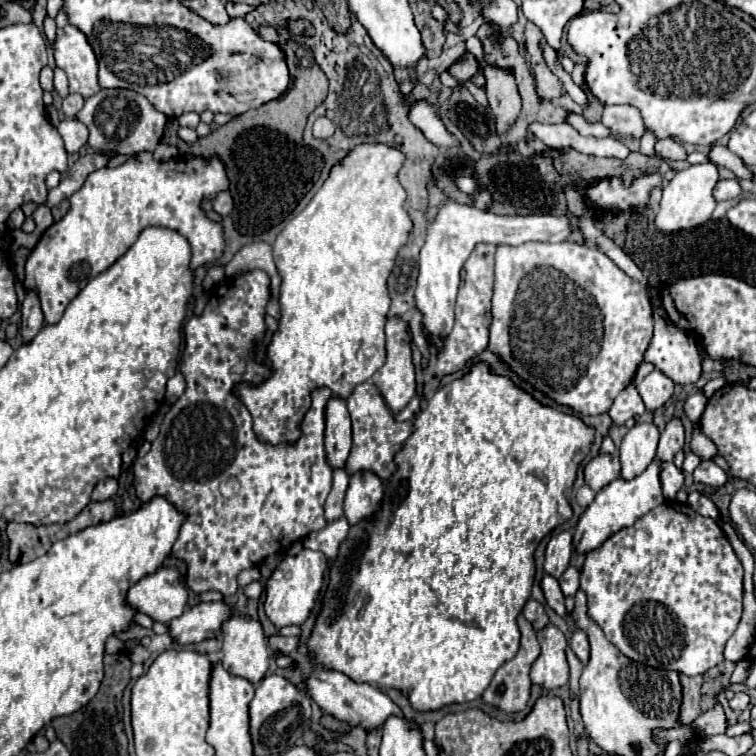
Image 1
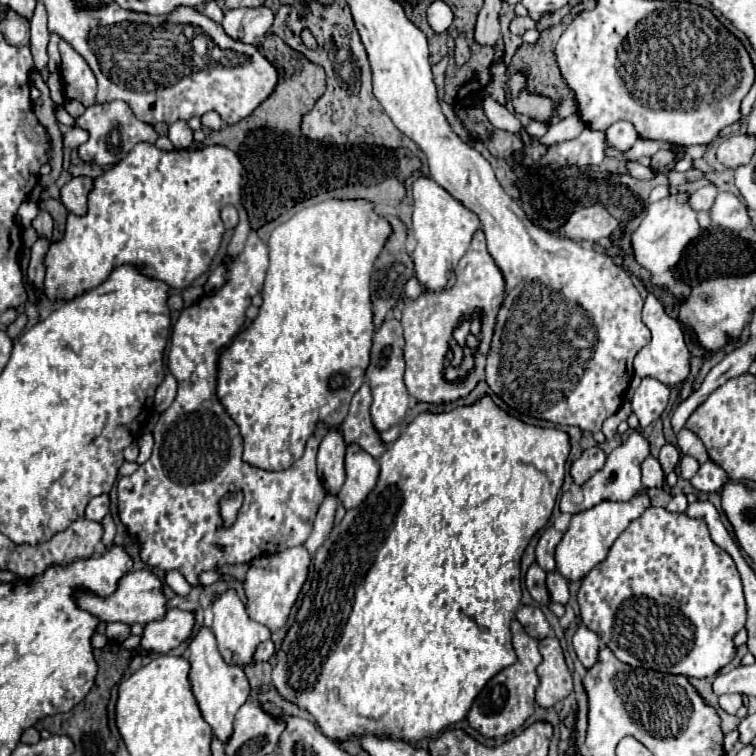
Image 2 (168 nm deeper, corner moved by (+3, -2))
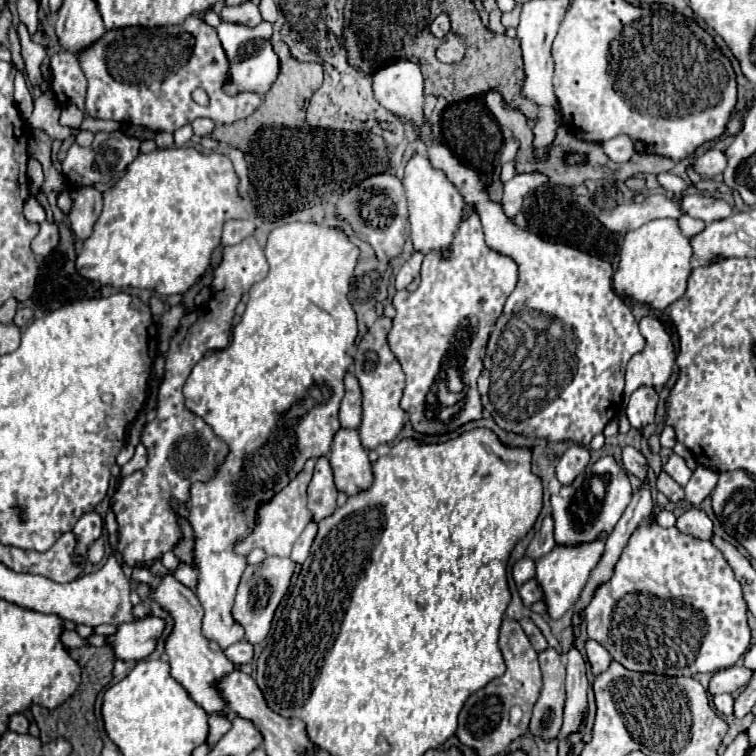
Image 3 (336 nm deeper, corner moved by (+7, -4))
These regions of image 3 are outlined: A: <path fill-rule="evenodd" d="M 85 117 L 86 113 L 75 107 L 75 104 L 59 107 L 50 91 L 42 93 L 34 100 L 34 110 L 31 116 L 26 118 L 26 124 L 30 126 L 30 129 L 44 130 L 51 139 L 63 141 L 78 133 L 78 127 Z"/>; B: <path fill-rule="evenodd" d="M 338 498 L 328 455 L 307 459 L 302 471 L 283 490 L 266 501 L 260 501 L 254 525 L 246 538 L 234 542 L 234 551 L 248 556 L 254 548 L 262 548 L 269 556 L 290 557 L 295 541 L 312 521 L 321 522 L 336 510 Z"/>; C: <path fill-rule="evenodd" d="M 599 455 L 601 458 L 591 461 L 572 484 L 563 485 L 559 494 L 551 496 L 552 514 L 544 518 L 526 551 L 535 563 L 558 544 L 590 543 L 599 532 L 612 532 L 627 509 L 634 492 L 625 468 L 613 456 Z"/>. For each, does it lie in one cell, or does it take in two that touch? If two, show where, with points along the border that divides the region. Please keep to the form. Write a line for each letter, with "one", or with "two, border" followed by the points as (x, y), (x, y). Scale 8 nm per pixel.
A: two, border (62, 107), (59, 122), (62, 125), (78, 129)
B: two, border (316, 459), (306, 490), (307, 506), (312, 520)
C: two, border (551, 514), (553, 537), (556, 544)

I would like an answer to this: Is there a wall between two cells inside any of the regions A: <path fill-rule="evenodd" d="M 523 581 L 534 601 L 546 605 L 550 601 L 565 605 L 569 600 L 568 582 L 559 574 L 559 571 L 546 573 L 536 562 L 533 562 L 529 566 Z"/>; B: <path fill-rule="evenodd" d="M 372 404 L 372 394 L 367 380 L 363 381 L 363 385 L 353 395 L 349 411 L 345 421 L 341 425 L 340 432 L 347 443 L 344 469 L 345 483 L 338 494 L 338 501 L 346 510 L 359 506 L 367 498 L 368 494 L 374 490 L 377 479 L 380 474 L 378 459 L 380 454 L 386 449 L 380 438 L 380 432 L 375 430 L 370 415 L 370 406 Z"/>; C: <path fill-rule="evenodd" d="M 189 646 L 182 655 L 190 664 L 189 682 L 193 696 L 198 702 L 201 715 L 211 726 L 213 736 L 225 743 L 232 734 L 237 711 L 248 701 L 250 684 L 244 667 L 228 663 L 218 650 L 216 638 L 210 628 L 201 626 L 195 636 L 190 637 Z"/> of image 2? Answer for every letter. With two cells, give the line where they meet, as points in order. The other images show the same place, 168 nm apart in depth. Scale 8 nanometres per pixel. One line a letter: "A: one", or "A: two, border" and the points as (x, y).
A: two, border (546, 573), (543, 584), (550, 600)
B: two, border (347, 445), (349, 443), (356, 443), (377, 459)
C: one

